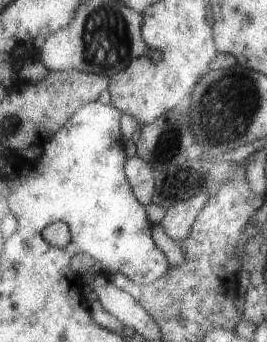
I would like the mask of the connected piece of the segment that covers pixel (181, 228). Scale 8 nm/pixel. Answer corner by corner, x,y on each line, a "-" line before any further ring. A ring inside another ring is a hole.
204,190
167,209
165,217
161,221
167,234
177,242
186,240
192,234
198,216
208,206
211,198
210,192

